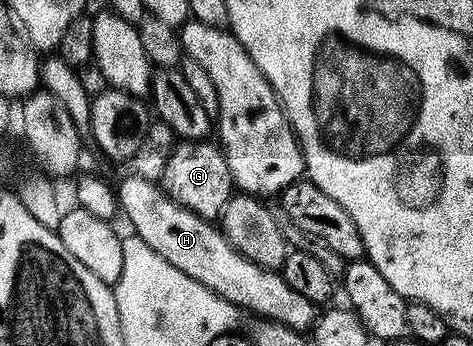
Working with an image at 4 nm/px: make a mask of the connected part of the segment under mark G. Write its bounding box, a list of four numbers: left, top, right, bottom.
[159,142,235,220]

